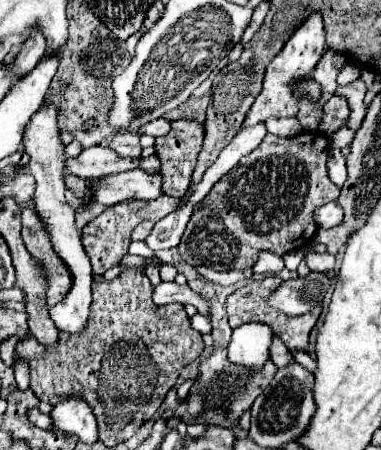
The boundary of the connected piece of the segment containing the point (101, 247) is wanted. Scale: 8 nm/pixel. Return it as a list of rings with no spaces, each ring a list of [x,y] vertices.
[[[160,194],[155,200],[126,200],[106,208],[100,216],[96,216],[92,222],[88,222],[82,230],[82,244],[84,244],[84,250],[90,258],[90,262],[92,262],[94,274],[102,276],[106,270],[116,266],[122,260],[122,256],[128,254],[130,234],[139,223],[143,221],[156,223],[168,216],[170,212],[174,212],[178,208],[178,204],[180,204],[180,198],[172,198],[166,194]]]

